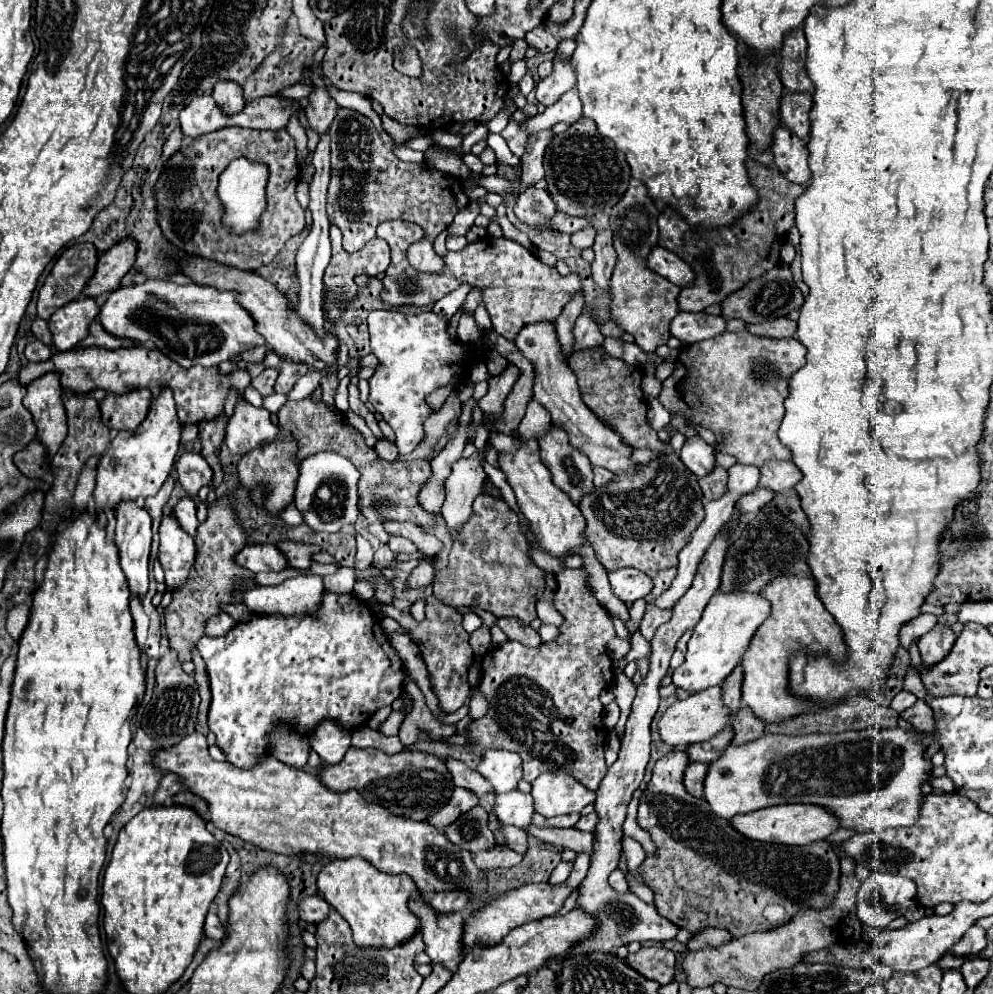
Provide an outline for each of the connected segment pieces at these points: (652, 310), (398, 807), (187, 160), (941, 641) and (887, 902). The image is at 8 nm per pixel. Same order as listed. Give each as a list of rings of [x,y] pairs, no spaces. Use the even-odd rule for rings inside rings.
[[[640,183],[630,187],[620,203],[612,207],[610,229],[614,231],[614,247],[618,253],[618,263],[614,267],[614,279],[610,281],[612,293],[612,319],[626,331],[632,333],[636,343],[644,351],[654,351],[658,345],[664,345],[670,337],[670,321],[678,315],[678,295],[680,287],[672,285],[668,279],[648,271],[644,259],[648,251],[658,243],[658,225],[656,225],[658,207],[648,195],[648,189]]]
[[[350,747],[340,763],[334,765],[322,763],[318,771],[318,779],[330,791],[356,789],[368,803],[384,805],[394,815],[416,821],[428,819],[436,811],[440,811],[440,807],[448,803],[454,787],[446,765],[436,755],[424,751],[412,751],[412,749],[404,749],[396,755],[386,755],[374,747],[366,747],[366,749]]]
[[[224,127],[202,135],[184,151],[176,151],[164,165],[156,185],[154,199],[158,201],[158,223],[164,235],[182,251],[198,257],[206,257],[224,265],[232,265],[244,271],[256,271],[258,267],[270,263],[284,247],[284,243],[304,229],[304,211],[296,199],[298,185],[298,161],[296,161],[296,141],[286,129],[262,131],[244,127]],[[236,157],[248,157],[252,161],[262,161],[270,167],[268,177],[268,209],[262,215],[262,227],[248,235],[232,235],[222,227],[222,207],[216,197],[218,175]]]
[[[936,625],[924,637],[920,637],[918,647],[920,647],[920,655],[922,655],[922,669],[930,671],[934,665],[944,661],[946,655],[950,653],[954,641],[956,641],[956,635],[952,633],[952,629],[940,627],[940,625]]]
[[[870,873],[870,877],[860,885],[856,895],[856,915],[862,925],[886,927],[892,919],[906,913],[916,895],[916,885],[912,879],[902,875]]]

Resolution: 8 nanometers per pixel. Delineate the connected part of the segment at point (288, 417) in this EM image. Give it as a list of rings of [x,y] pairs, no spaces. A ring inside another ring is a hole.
[[[310,397],[300,399],[300,401],[286,401],[282,409],[278,411],[278,427],[286,429],[292,433],[294,441],[298,443],[298,453],[296,461],[304,461],[310,455],[322,453],[322,451],[334,451],[344,457],[348,457],[356,469],[360,471],[360,481],[358,481],[358,509],[366,517],[368,523],[384,523],[384,521],[412,521],[418,527],[432,529],[436,525],[442,525],[444,519],[440,513],[430,513],[426,511],[420,501],[420,489],[428,483],[432,475],[432,467],[424,459],[416,461],[384,461],[378,457],[376,449],[368,447],[362,433],[356,431],[352,425],[344,421],[344,415],[322,401]],[[330,407],[330,409],[328,409]]]

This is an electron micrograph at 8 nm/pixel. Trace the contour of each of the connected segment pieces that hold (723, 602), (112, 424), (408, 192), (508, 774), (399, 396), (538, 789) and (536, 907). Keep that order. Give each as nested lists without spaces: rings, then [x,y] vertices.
[[[718,591],[712,595],[704,613],[694,627],[694,635],[688,641],[688,653],[684,665],[680,665],[672,673],[672,683],[686,691],[700,691],[712,685],[722,683],[730,671],[740,663],[742,655],[746,653],[756,627],[760,627],[770,615],[770,601],[764,599],[760,593],[750,591]]]
[[[130,391],[128,395],[106,395],[100,403],[102,423],[116,431],[136,431],[146,419],[152,403],[150,391]]]
[[[338,109],[328,135],[332,137],[332,179],[328,187],[328,219],[338,225],[348,253],[360,251],[376,237],[376,227],[388,219],[404,219],[418,223],[424,229],[424,239],[410,247],[408,261],[416,271],[438,273],[444,269],[444,259],[434,257],[436,237],[448,229],[454,215],[464,209],[470,199],[460,179],[442,173],[432,165],[404,163],[388,151],[372,125],[372,121],[354,111]]]
[[[486,751],[476,769],[492,783],[496,795],[514,791],[522,779],[522,759],[512,751]]]
[[[374,309],[368,315],[370,347],[380,361],[370,377],[368,401],[394,429],[394,443],[402,455],[412,453],[422,441],[424,421],[434,413],[428,397],[436,389],[452,385],[460,379],[468,381],[470,369],[488,355],[488,351],[482,353],[472,343],[464,343],[458,337],[452,339],[448,335],[448,327],[450,323],[434,311],[412,315],[394,309]]]
[[[544,773],[532,781],[532,791],[536,813],[540,815],[564,815],[578,813],[588,803],[594,803],[596,791],[590,791],[572,775]]]
[[[578,855],[576,861],[574,861],[574,869],[564,883],[560,883],[560,885],[550,885],[550,883],[524,885],[524,887],[518,887],[514,891],[508,891],[504,895],[494,897],[492,901],[488,901],[488,905],[484,905],[480,911],[474,911],[472,917],[466,921],[464,956],[476,941],[492,945],[492,943],[498,943],[500,937],[508,935],[508,931],[512,931],[514,927],[520,927],[524,923],[530,923],[530,921],[536,921],[536,919],[542,919],[542,917],[548,917],[548,915],[556,915],[562,909],[570,891],[584,881],[588,869],[590,869],[590,857],[588,855]]]

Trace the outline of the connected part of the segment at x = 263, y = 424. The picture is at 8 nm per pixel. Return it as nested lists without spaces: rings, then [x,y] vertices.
[[[236,403],[234,415],[228,419],[226,439],[230,453],[246,455],[252,449],[264,447],[278,439],[280,429],[270,421],[270,411],[250,403]]]

